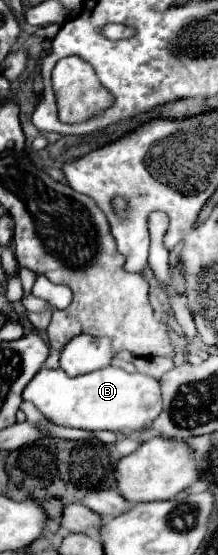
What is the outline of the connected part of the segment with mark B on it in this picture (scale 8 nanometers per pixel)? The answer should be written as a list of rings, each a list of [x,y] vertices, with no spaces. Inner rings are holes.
[[[41,368],[37,376],[25,386],[23,400],[35,404],[35,408],[51,422],[69,428],[83,430],[111,430],[111,432],[139,432],[147,430],[151,422],[161,414],[163,400],[159,382],[139,372],[125,372],[121,368],[101,368],[83,376],[67,376],[61,368]]]

